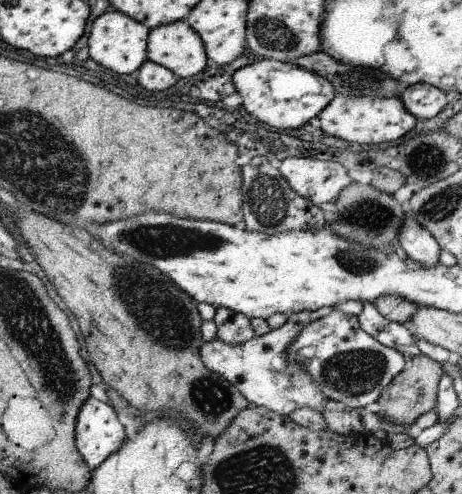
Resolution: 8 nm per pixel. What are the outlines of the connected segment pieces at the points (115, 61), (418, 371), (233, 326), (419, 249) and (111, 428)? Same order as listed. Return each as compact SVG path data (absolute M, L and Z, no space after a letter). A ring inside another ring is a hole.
M122 11L104 12L93 22L93 29L89 36L90 56L104 68L118 72L118 74L132 74L148 58L148 40L152 32L145 23L130 18Z
M418 355L412 358L410 368L399 372L393 381L382 391L378 404L380 410L377 414L386 422L392 422L396 426L411 427L418 417L435 408L437 403L437 390L441 376L444 374L441 363L428 358L426 355Z
M224 307L217 309L213 321L217 326L217 338L226 344L242 344L255 335L248 317L232 309Z
M410 213L406 214L399 230L400 246L423 267L433 267L439 261L440 245L428 229L422 228Z
M96 398L85 402L77 417L76 441L91 469L104 464L124 445L126 432L111 404Z

